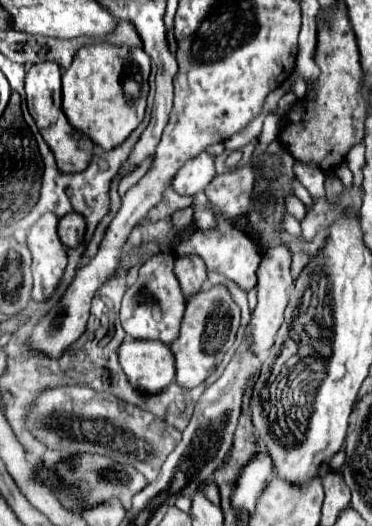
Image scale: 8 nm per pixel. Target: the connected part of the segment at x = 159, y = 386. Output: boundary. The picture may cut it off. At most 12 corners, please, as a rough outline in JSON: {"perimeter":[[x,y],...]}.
{"perimeter":[[125,338],[119,362],[129,384],[157,394],[175,380],[163,342]]}

